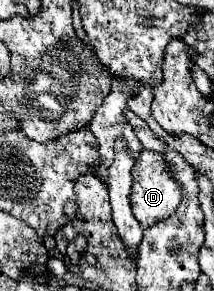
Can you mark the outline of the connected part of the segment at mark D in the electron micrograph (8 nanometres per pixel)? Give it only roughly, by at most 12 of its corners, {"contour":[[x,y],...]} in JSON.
{"contour":[[135,161],[131,205],[143,229],[181,203],[169,161]]}

